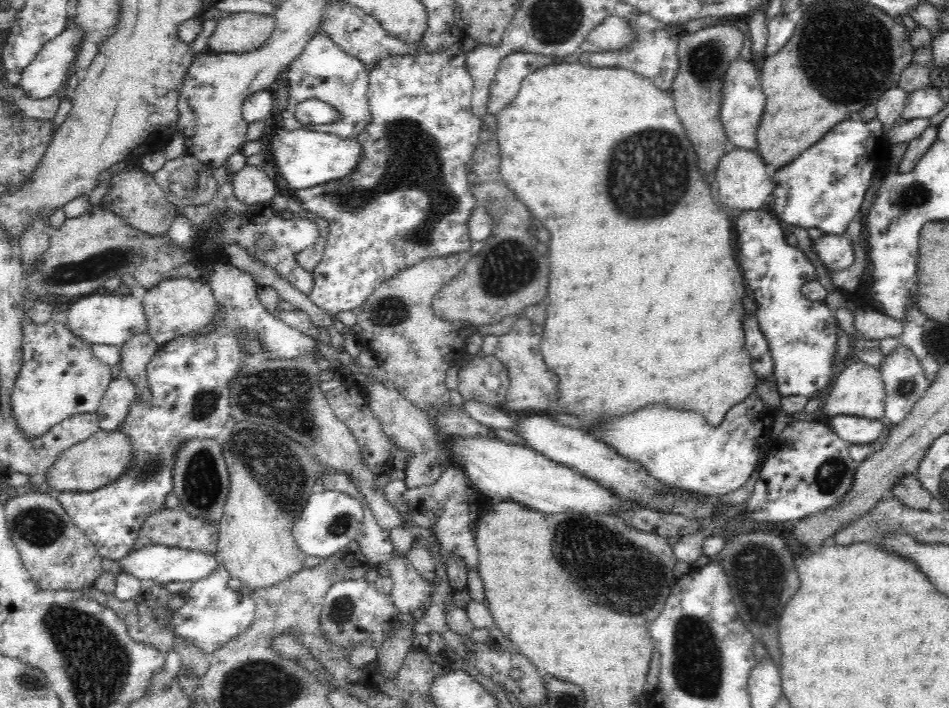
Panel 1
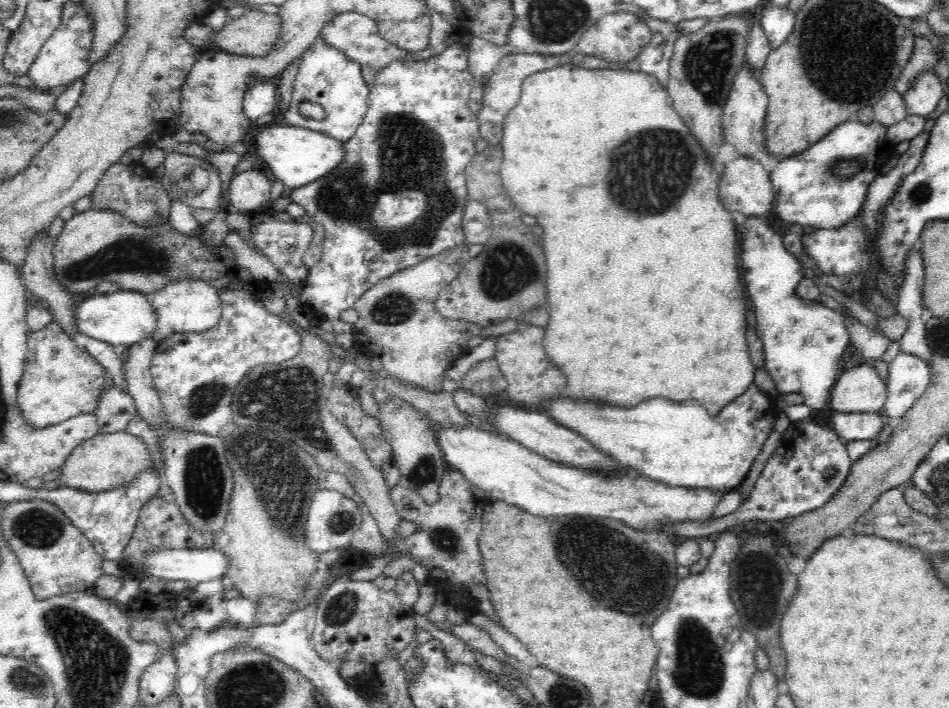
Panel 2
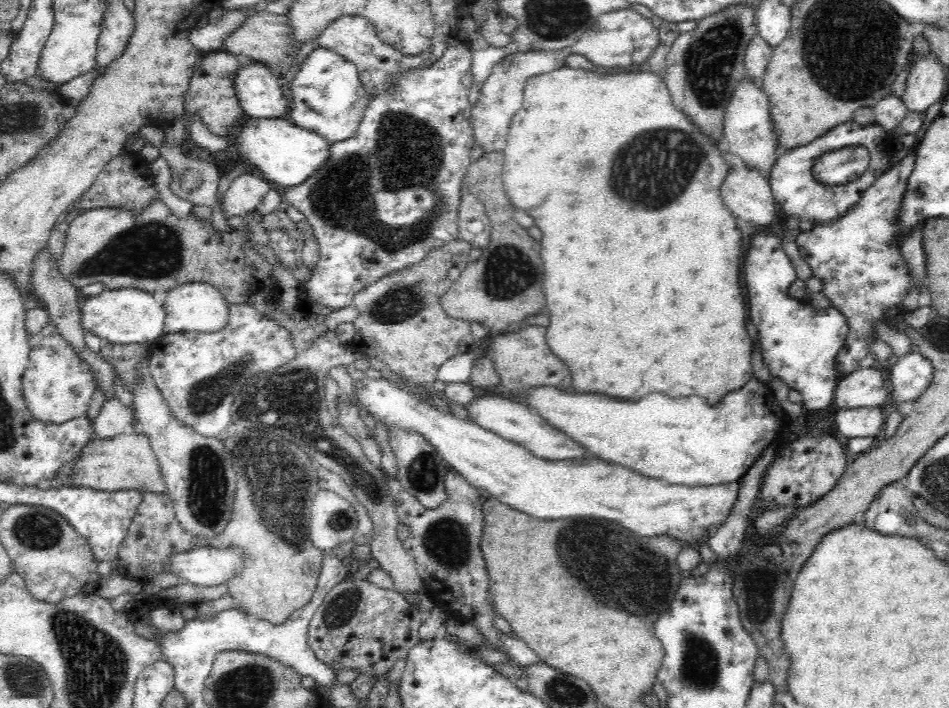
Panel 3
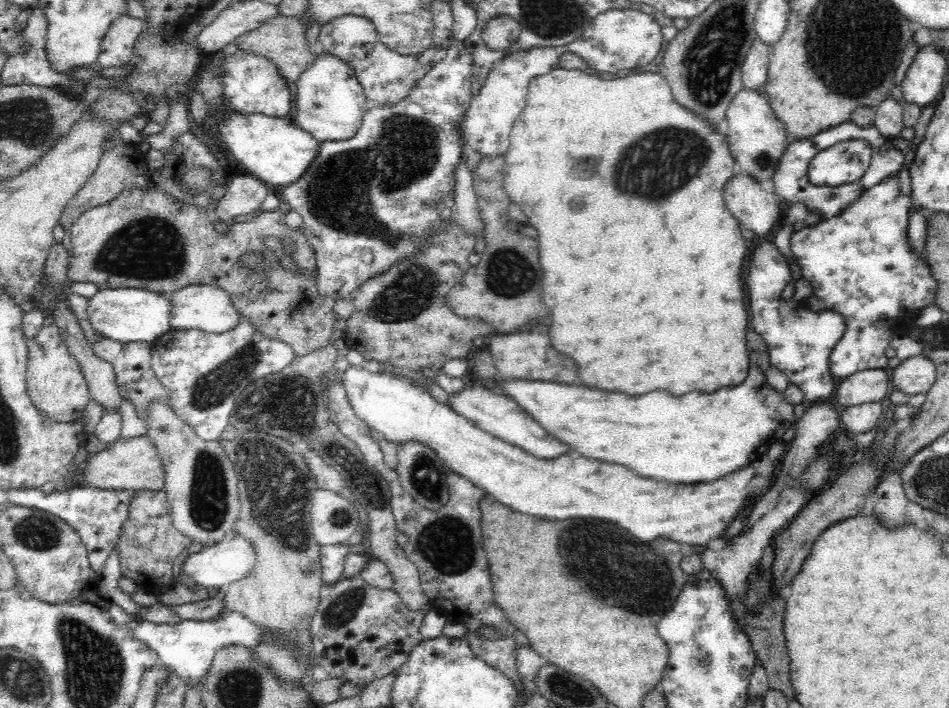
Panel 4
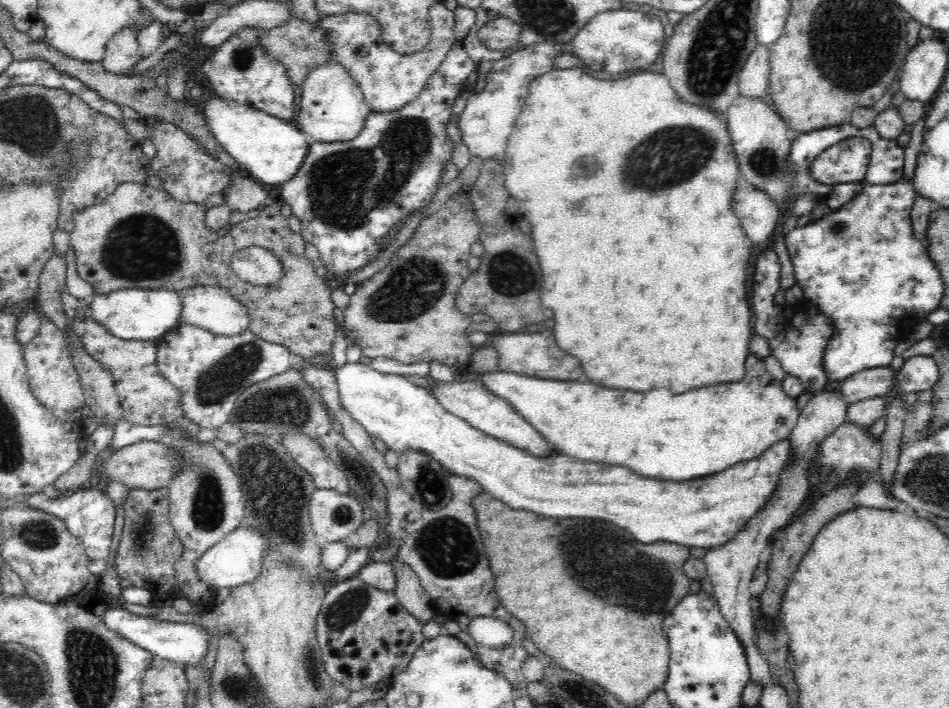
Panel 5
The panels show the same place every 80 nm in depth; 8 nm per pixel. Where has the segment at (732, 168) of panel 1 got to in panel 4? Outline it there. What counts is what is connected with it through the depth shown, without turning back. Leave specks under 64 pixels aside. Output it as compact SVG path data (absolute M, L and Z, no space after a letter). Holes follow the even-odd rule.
M749 174L734 175L724 187L726 208L739 224L756 236L772 232L780 219L779 201L762 182Z

